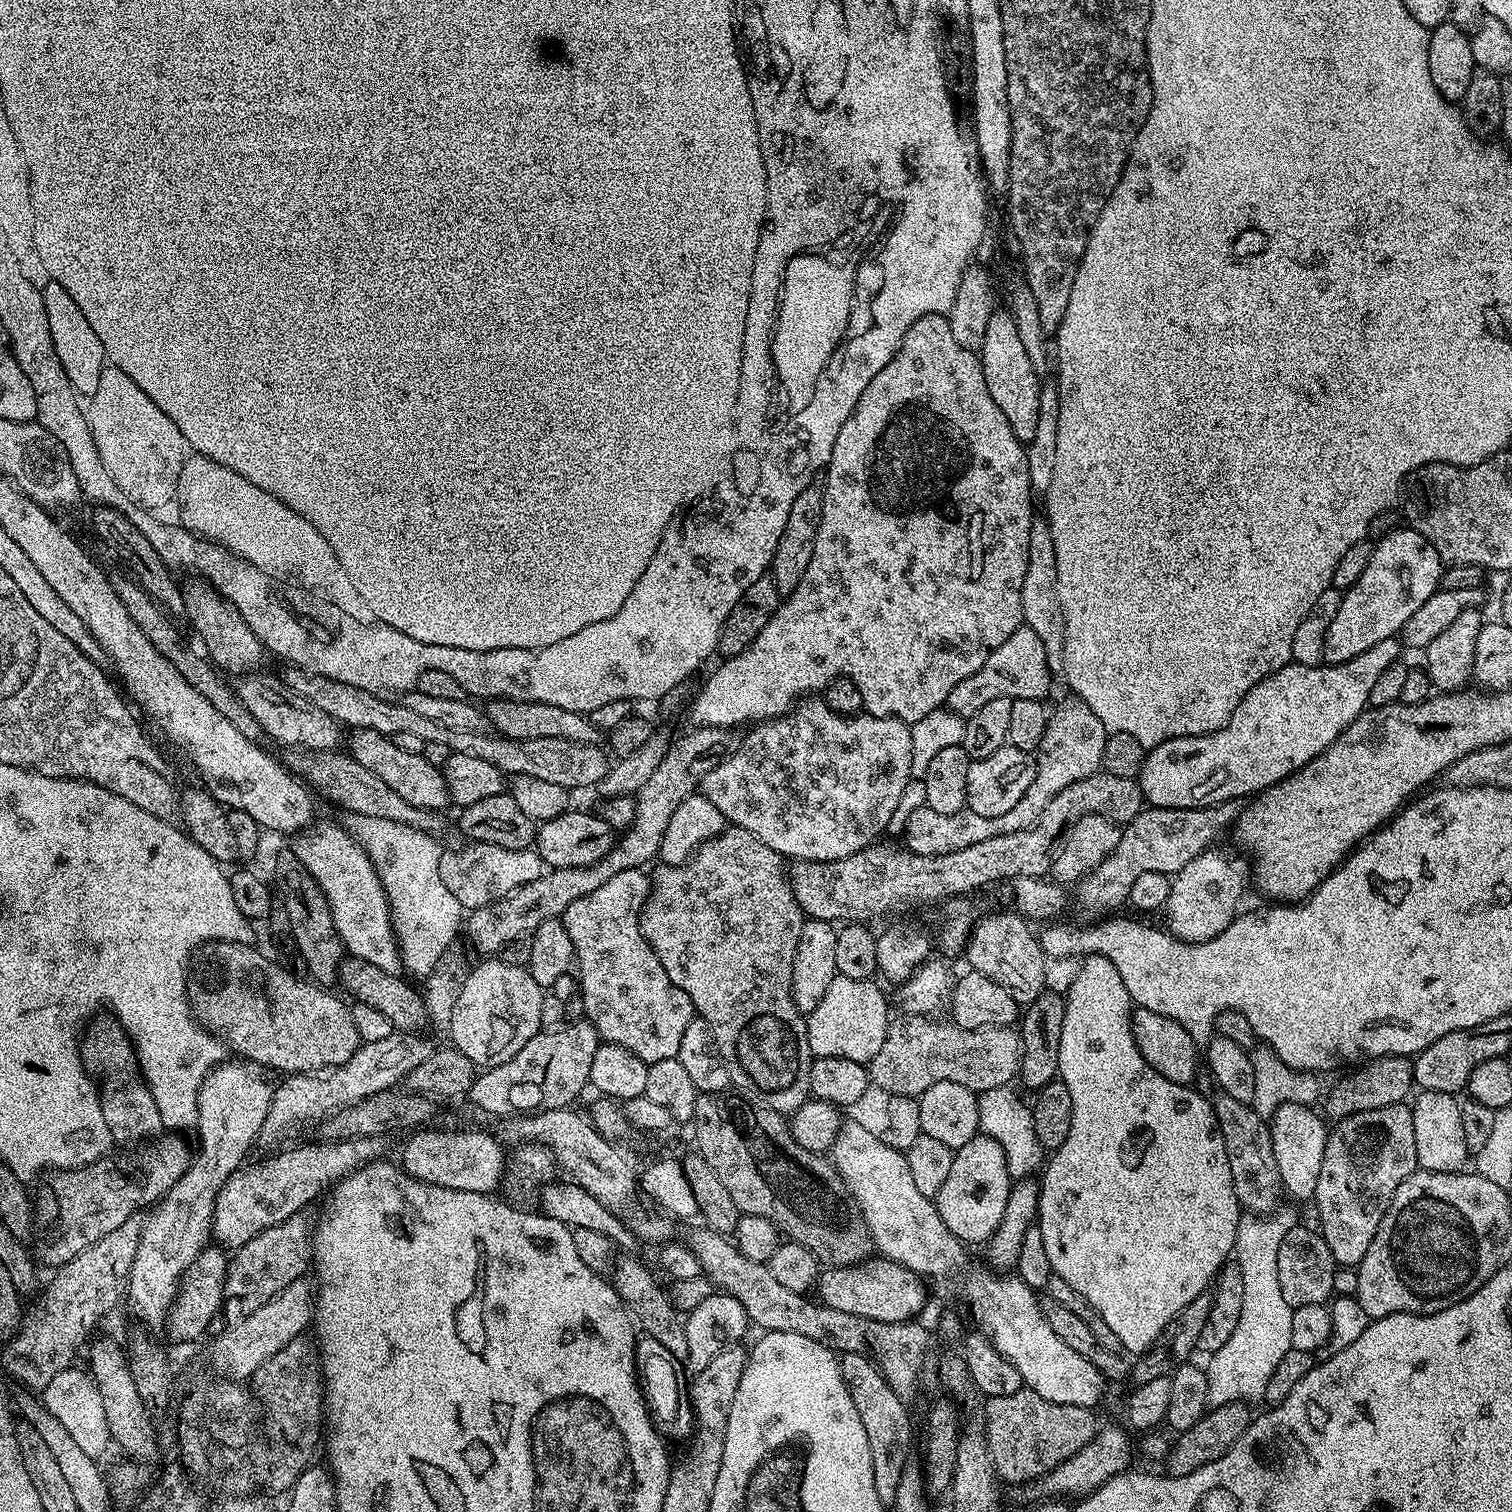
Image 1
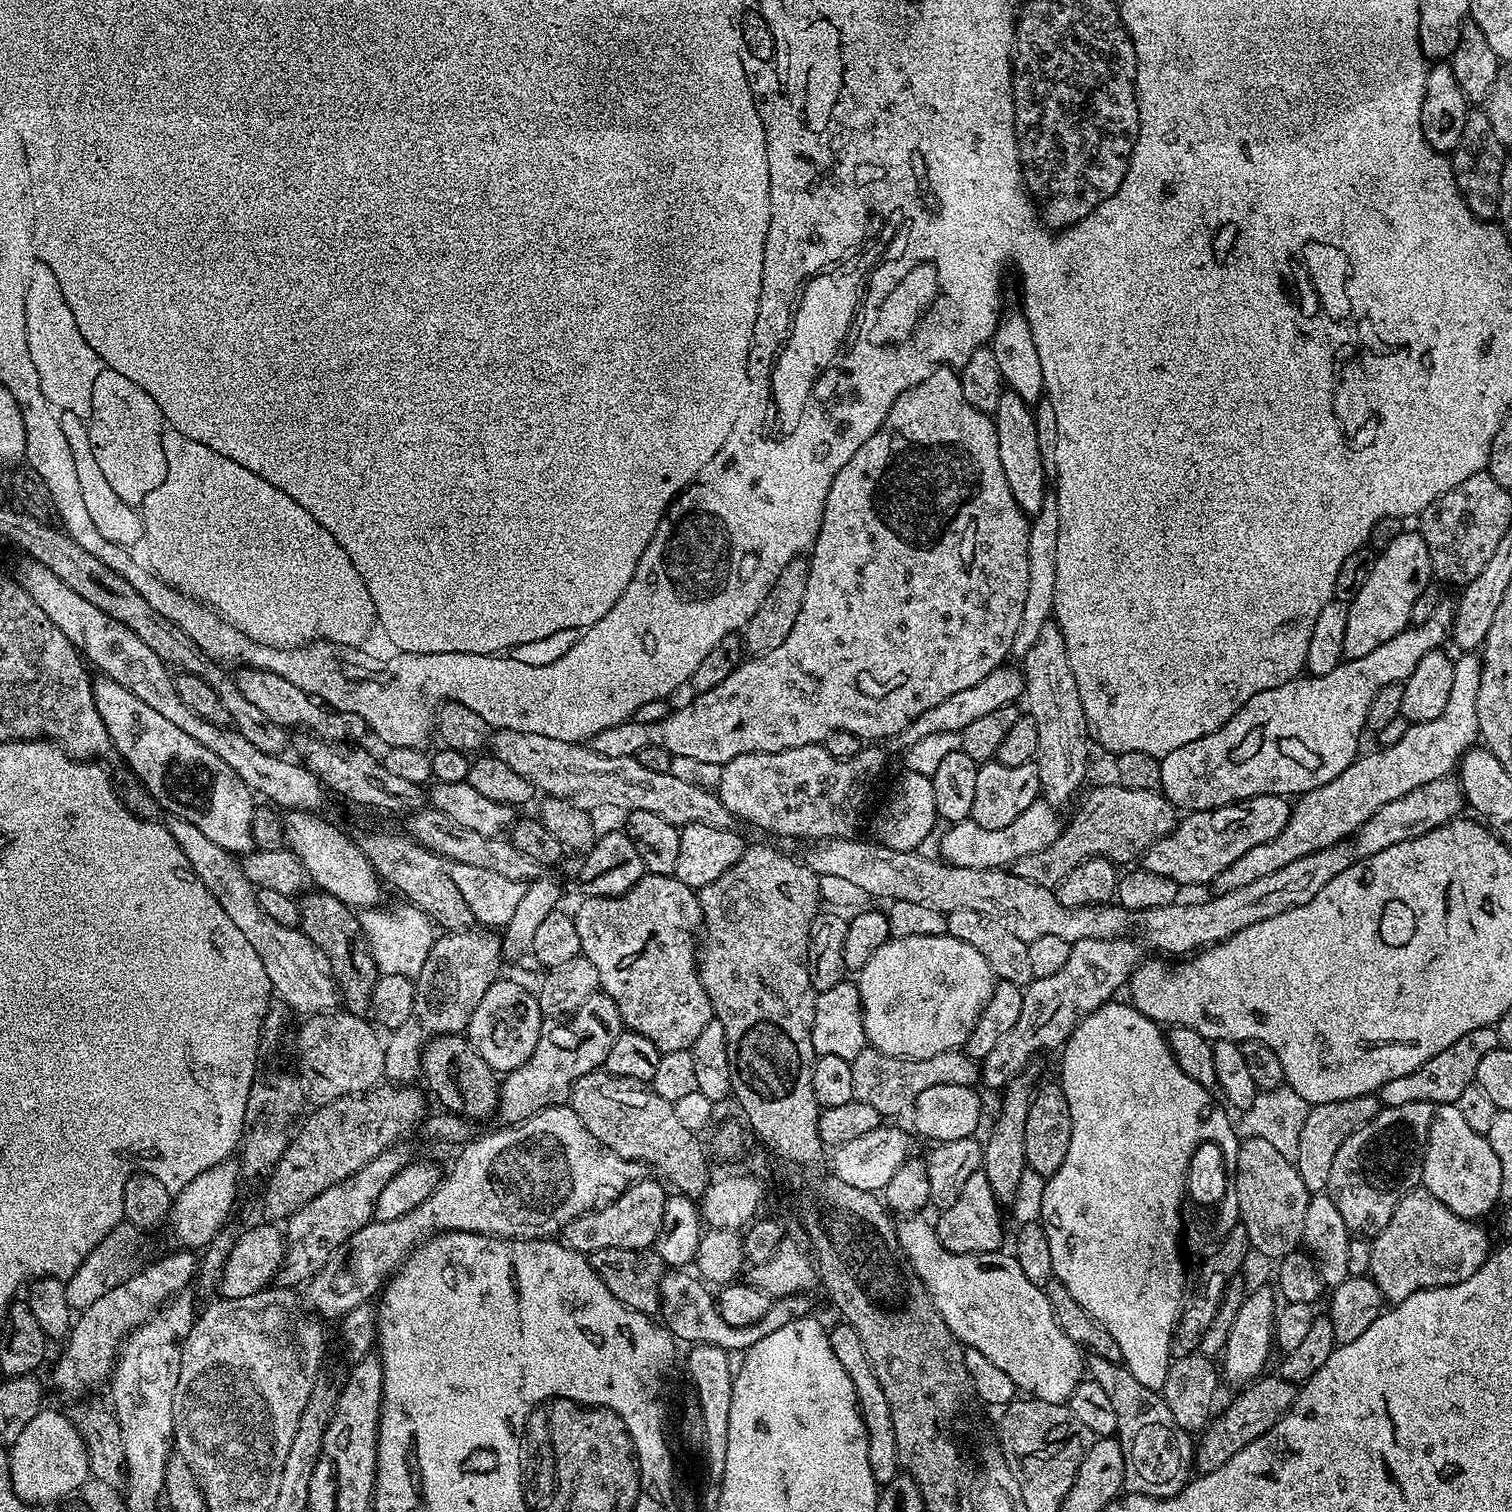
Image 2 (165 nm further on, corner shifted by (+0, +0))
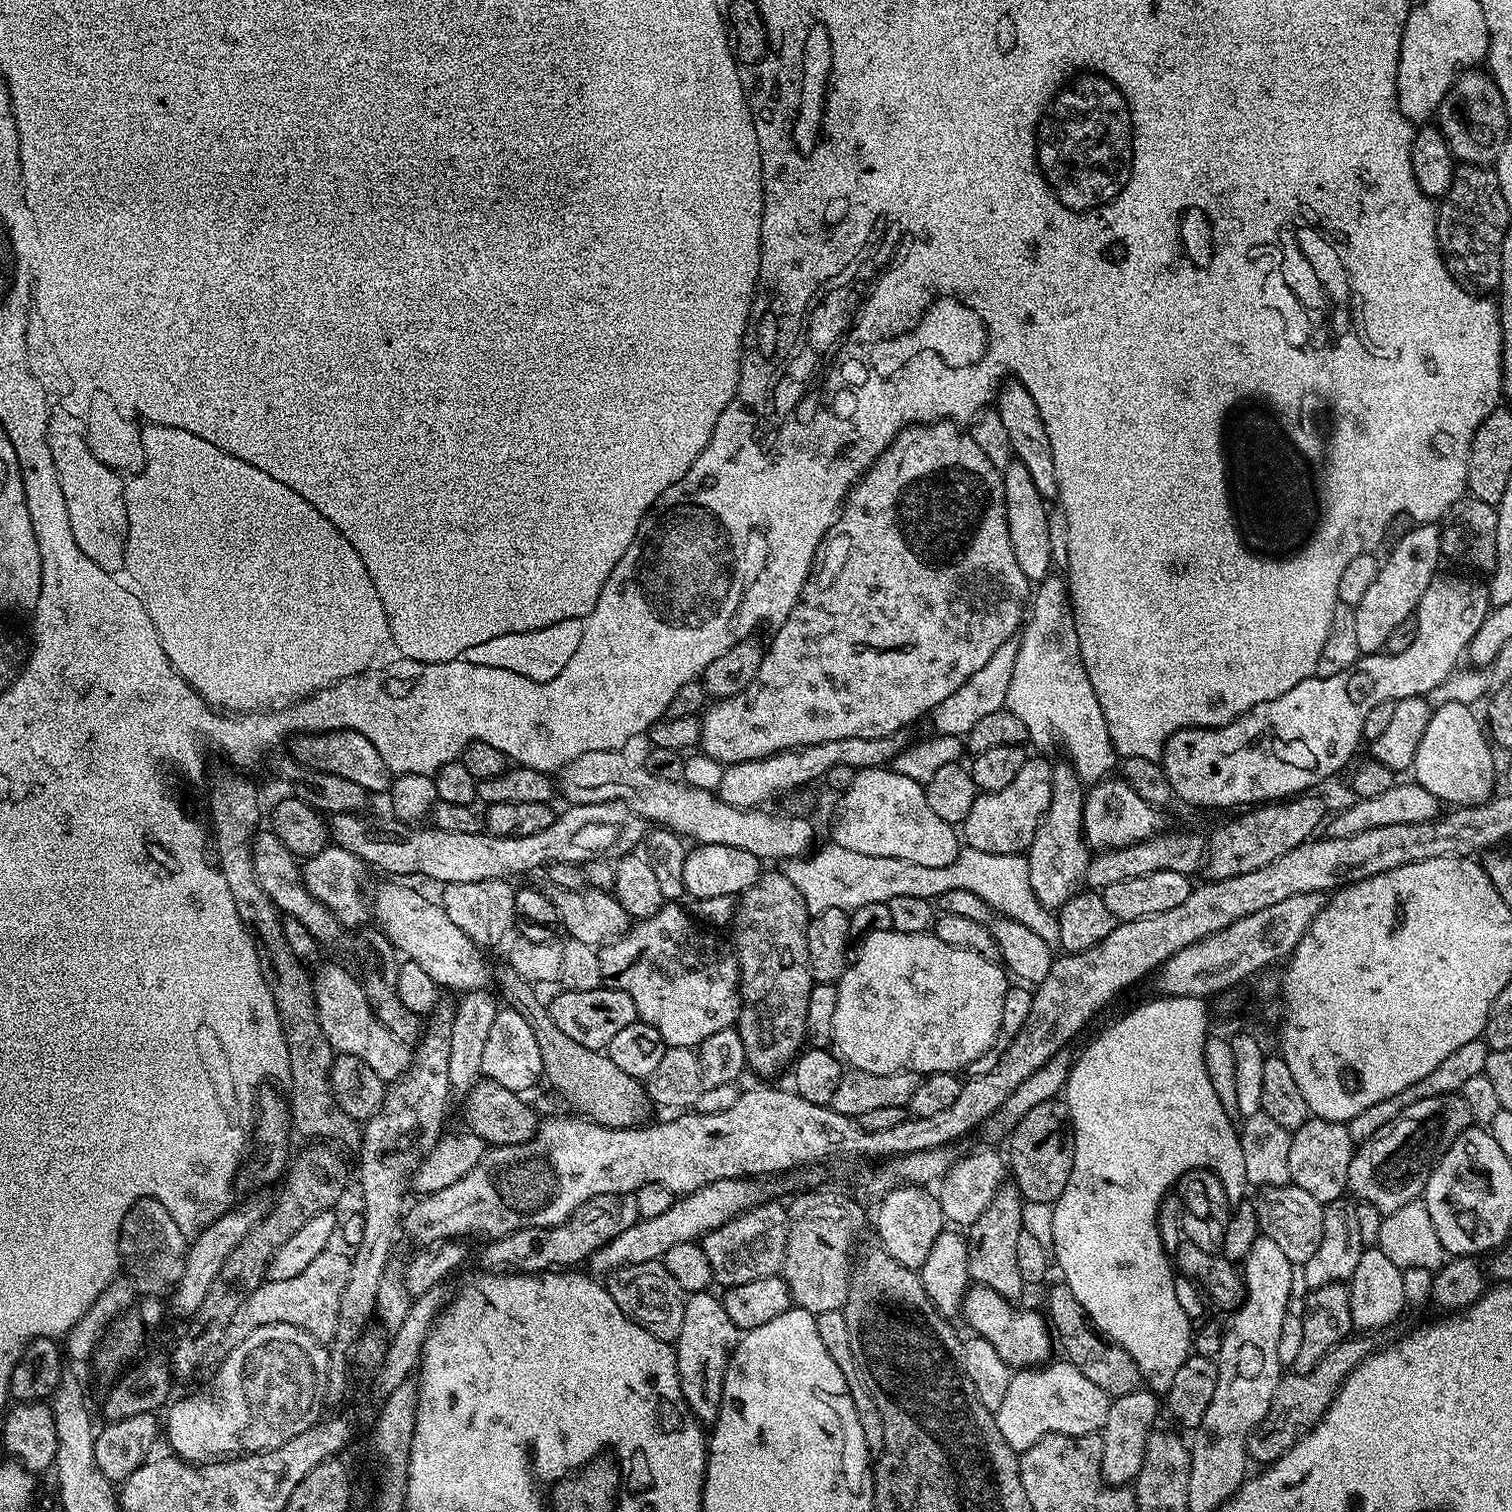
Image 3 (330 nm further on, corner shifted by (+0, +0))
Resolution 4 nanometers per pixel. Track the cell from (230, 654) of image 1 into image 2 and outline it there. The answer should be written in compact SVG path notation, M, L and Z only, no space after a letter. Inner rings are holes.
M266 669L240 670L235 673L234 679L238 690L242 692L251 705L262 710L270 723L279 724L285 730L292 730L295 724L301 724L304 730L315 734L329 742L360 742L366 736L364 719L358 714L345 714L335 710L329 710L323 703L317 702L303 688L294 686L286 678Z

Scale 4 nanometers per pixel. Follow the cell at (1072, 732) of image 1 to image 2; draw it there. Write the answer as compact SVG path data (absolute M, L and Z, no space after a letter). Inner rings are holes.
M1038 798L1010 826L1002 826L998 830L986 830L986 826L978 826L971 818L949 823L948 828L940 836L939 859L946 864L963 868L999 868L1010 866L1018 858L1026 854L1034 854L1038 850L1046 850L1050 842L1057 840L1062 831L1062 819L1055 807L1047 800Z

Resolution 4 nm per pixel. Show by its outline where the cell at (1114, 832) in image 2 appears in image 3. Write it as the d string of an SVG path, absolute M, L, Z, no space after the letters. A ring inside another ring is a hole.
M1164 832L1153 834L1149 840L1139 840L1125 848L1110 848L1091 857L1087 879L1091 887L1103 890L1114 882L1126 878L1138 878L1142 874L1154 874L1158 870L1174 870L1185 874L1199 873L1206 859L1206 840L1196 832Z

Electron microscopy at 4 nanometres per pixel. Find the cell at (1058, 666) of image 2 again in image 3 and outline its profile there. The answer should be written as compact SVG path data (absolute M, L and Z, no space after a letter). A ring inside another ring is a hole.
M1068 762L1057 763L1052 770L1050 806L1041 818L1034 842L1027 850L1030 886L1042 907L1059 910L1068 899L1081 891L1088 875L1090 849L1084 839L1084 797L1086 784Z

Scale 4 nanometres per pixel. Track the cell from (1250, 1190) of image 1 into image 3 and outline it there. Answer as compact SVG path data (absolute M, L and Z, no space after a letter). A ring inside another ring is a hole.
M1286 1183L1276 1187L1265 1187L1260 1197L1255 1197L1256 1221L1260 1224L1260 1232L1270 1238L1282 1249L1282 1254L1290 1258L1294 1266L1303 1266L1307 1260L1314 1258L1314 1250L1318 1250L1318 1242L1322 1242L1322 1214L1324 1205L1306 1194L1306 1190L1297 1184Z

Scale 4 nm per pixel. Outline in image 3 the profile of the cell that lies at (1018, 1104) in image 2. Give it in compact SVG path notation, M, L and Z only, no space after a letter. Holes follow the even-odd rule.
M1005 1182L990 1198L990 1206L966 1228L968 1241L968 1279L973 1285L989 1288L1009 1298L1017 1298L1026 1291L1022 1274L1018 1271L1018 1234L1024 1232L1022 1210L1026 1201L1015 1183Z

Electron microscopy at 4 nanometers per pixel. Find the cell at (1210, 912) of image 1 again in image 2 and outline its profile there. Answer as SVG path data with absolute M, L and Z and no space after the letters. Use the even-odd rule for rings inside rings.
M1464 652L1460 656L1454 662L1454 681L1442 714L1429 722L1409 725L1396 744L1377 749L1378 752L1363 753L1326 786L1301 793L1293 803L1291 816L1277 838L1263 843L1262 846L1254 846L1236 862L1231 863L1222 874L1218 874L1214 881L1215 891L1229 892L1250 885L1258 878L1305 857L1307 853L1317 852L1318 849L1328 848L1340 840L1349 839L1386 802L1400 798L1426 782L1449 775L1459 765L1465 752L1477 743L1480 732L1477 692L1481 686L1483 661L1474 652Z

